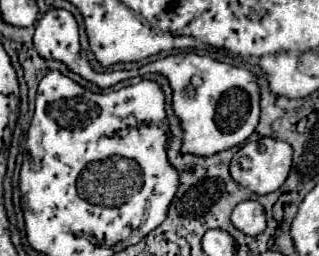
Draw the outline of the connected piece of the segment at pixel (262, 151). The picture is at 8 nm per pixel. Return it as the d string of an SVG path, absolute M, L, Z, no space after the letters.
M261 138L255 142L245 144L231 160L231 176L237 184L249 188L255 194L271 194L277 188L283 186L283 182L289 176L291 170L291 158L293 148L289 142L277 140L277 138Z

